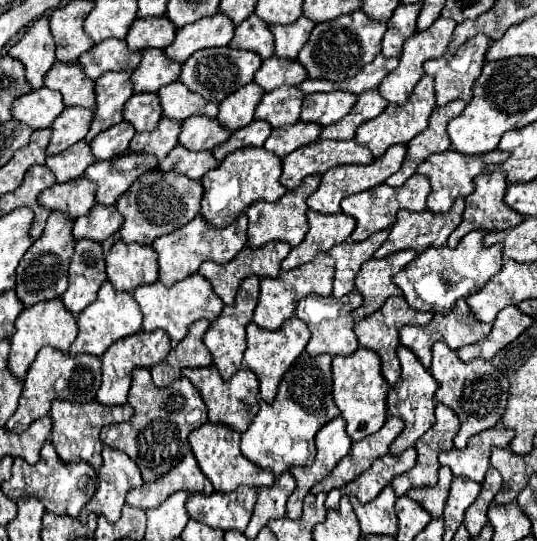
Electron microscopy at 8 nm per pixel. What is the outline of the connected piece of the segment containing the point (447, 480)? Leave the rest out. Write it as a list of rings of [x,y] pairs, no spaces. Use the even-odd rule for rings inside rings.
[[[440,467],[438,483],[434,487],[410,489],[406,495],[412,497],[416,503],[420,503],[432,515],[432,519],[440,519],[448,491],[450,491],[450,483],[452,483],[452,471],[448,467]]]

